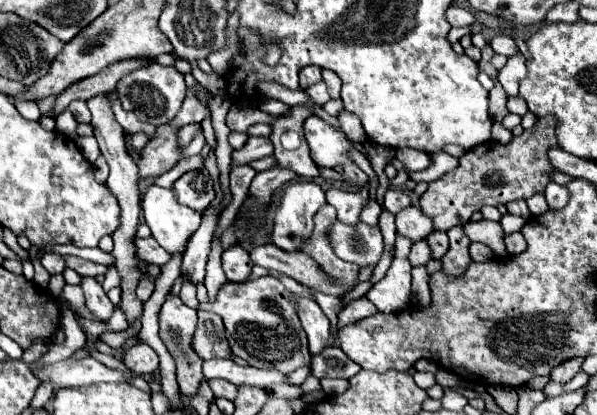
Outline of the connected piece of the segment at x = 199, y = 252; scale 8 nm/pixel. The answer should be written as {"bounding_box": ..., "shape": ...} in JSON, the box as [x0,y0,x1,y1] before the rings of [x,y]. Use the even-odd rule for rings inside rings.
{"bounding_box":[170,208,218,294],"shape":[[[206,208],[200,228],[192,234],[188,248],[182,256],[180,276],[170,290],[172,294],[179,294],[184,280],[190,280],[194,284],[204,282],[204,272],[206,272],[204,268],[206,268],[206,260],[208,260],[208,252],[210,252],[210,240],[212,240],[212,232],[218,224],[218,216],[214,212],[216,212],[216,208]]]}

